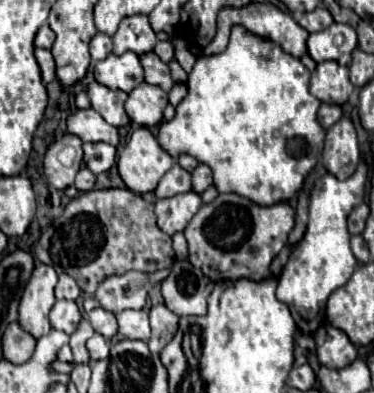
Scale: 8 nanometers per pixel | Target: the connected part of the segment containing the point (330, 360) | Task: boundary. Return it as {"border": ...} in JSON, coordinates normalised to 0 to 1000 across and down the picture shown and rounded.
{"border":[[[880,822],[858,827],[837,847],[837,868],[858,929],[874,929],[885,939],[917,939],[955,913],[955,888],[933,868],[933,858],[912,837],[896,837]]]}

